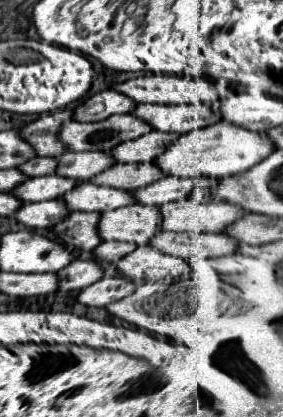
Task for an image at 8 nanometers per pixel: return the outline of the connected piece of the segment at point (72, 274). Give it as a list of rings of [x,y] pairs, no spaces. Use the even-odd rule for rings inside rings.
[[[76,258],[72,260],[72,264],[68,264],[68,268],[62,268],[60,272],[56,272],[56,276],[60,282],[60,292],[70,292],[98,282],[104,276],[104,272],[94,260]]]

